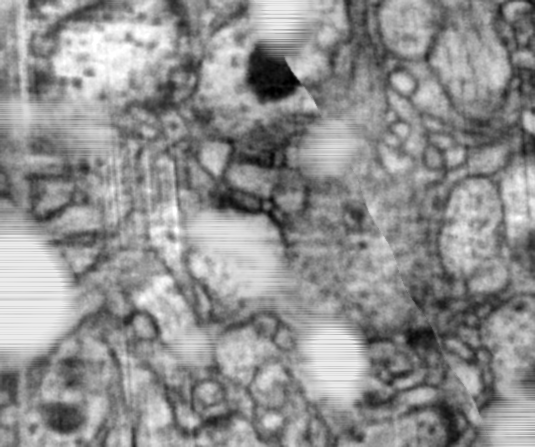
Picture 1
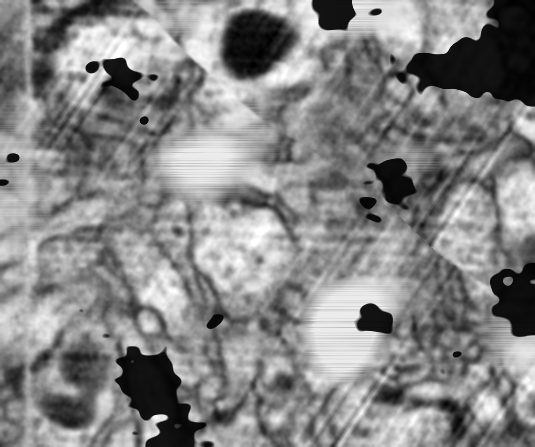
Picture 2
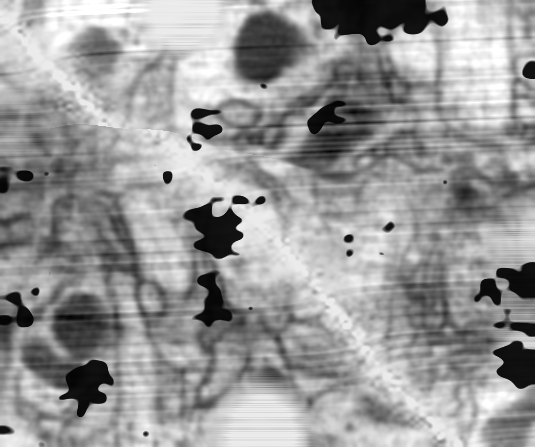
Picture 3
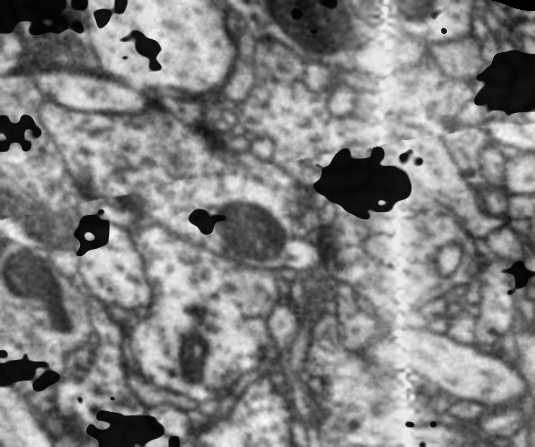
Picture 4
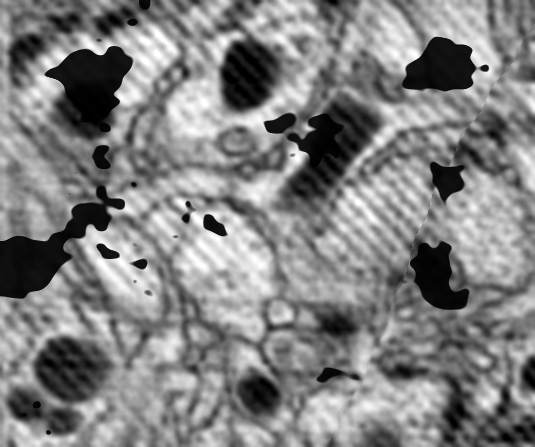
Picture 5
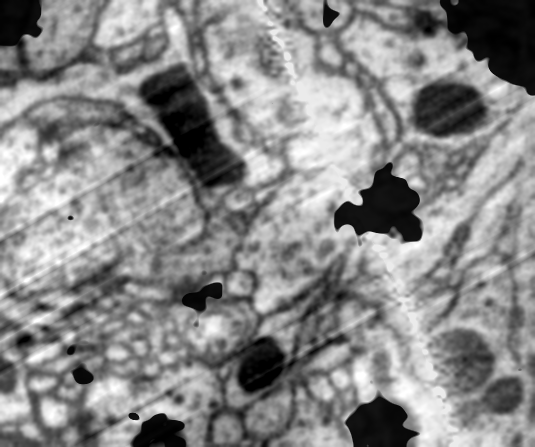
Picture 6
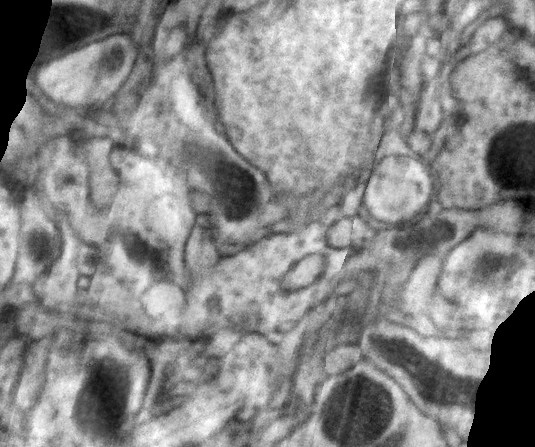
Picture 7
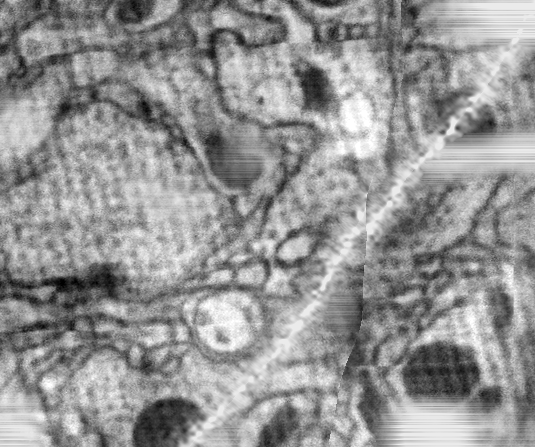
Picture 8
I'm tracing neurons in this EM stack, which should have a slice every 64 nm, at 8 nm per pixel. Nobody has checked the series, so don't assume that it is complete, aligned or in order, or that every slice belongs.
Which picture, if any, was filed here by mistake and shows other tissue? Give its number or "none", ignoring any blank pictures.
4

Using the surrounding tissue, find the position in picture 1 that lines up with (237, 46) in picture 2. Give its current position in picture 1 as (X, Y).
(260, 70)

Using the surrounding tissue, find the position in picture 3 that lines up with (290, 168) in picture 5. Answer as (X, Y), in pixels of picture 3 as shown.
(285, 149)

